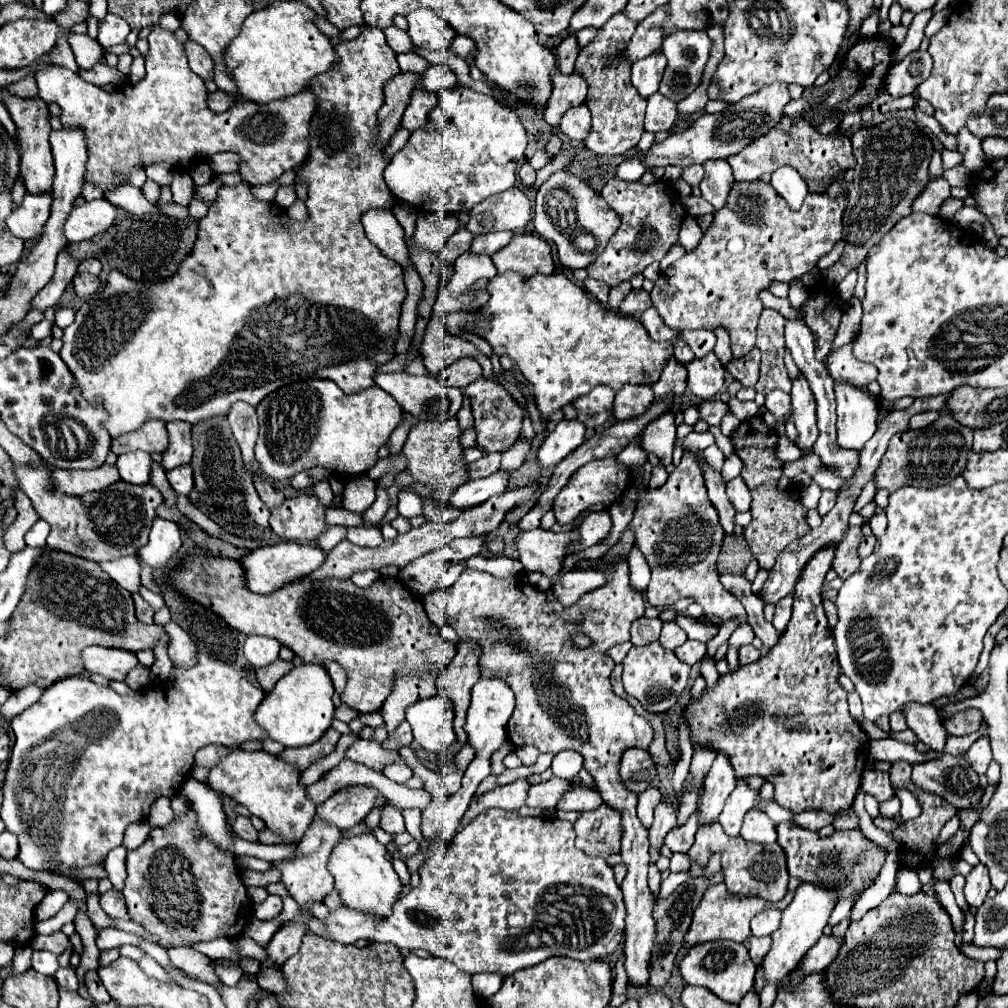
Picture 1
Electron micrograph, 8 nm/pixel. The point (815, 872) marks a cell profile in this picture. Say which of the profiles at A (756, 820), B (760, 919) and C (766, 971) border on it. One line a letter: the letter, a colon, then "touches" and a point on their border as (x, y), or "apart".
A: touches (776, 832)
B: apart
C: touches (825, 885)

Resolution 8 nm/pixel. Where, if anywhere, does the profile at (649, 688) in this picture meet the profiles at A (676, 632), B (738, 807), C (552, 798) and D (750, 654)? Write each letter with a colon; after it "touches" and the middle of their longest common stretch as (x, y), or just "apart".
A: touches (665, 647)
B: apart
C: apart
D: apart

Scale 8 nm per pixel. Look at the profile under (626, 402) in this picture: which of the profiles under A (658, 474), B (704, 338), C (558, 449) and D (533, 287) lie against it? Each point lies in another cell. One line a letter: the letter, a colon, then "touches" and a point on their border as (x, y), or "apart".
A: apart
B: apart
C: apart
D: touches (633, 384)

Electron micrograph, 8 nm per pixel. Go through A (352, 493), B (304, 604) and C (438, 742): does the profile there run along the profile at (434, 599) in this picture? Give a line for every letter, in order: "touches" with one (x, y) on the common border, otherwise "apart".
A: apart
B: touches (427, 615)
C: apart

